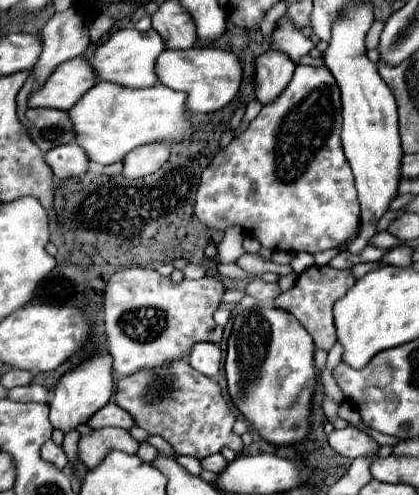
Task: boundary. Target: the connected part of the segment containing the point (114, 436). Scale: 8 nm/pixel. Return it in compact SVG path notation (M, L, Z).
M105 427L105 429L93 429L87 435L81 435L79 439L79 461L87 465L87 469L97 467L97 463L113 449L135 453L139 449L139 443L129 435L129 431L119 427Z

